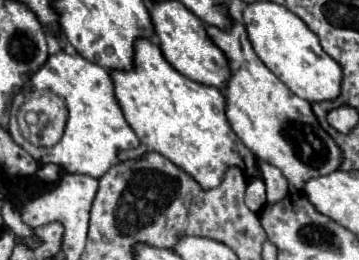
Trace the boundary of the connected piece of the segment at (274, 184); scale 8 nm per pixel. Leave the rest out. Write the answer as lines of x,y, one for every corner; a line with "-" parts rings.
268,164
268,202
278,202
280,198
284,198
284,194
288,194
288,180
284,178
284,174

